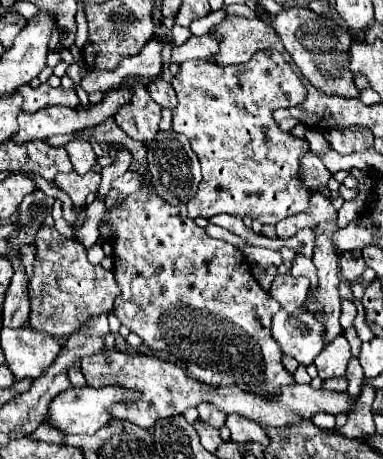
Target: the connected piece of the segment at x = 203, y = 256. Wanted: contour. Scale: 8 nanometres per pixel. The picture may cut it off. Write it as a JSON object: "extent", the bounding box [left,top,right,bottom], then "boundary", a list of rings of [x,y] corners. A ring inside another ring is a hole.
{"extent":[104,179,294,395],"boundary":[[[142,179],[142,191],[128,195],[104,221],[114,225],[114,279],[122,289],[112,311],[152,351],[166,351],[178,357],[194,379],[212,387],[238,385],[244,391],[272,395],[278,393],[280,385],[294,383],[280,361],[280,347],[270,335],[270,321],[278,313],[280,303],[270,299],[254,281],[250,263],[238,247],[208,237],[202,227],[188,219],[186,205],[172,207],[156,193],[148,195],[146,179]]]}

